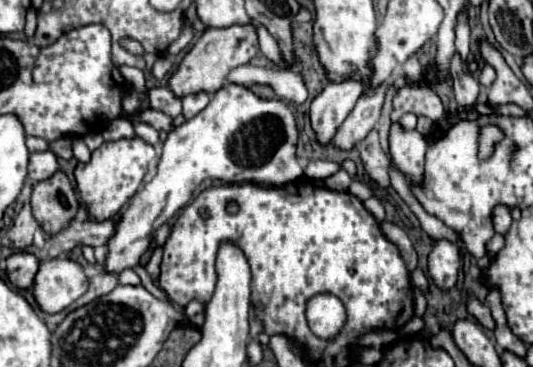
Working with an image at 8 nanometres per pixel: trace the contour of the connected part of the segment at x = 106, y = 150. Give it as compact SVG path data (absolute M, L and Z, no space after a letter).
M141 138L103 142L97 150L93 150L87 164L77 164L73 170L81 208L85 208L87 214L95 214L99 222L103 222L103 218L113 218L125 206L125 202L141 188L143 178L149 170L149 162L153 158L155 148Z

